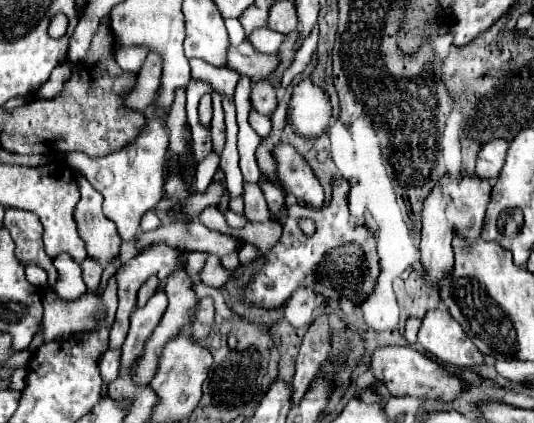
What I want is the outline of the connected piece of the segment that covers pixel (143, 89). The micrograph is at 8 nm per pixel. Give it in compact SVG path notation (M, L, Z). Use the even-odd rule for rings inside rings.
M148 53L146 63L142 65L142 69L138 71L138 79L136 79L136 87L134 91L126 97L126 105L138 111L148 111L148 107L154 103L156 97L156 89L160 85L160 73L162 73L162 61L160 61L160 53Z

